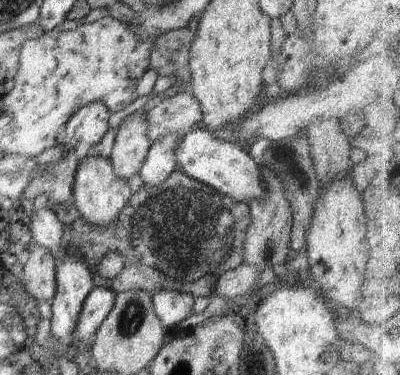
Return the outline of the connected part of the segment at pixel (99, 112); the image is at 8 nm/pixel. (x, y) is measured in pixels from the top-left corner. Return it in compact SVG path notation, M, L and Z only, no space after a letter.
M92 102L83 105L65 123L66 136L62 145L74 148L78 143L88 143L91 146L98 143L108 131L109 109L104 103Z

